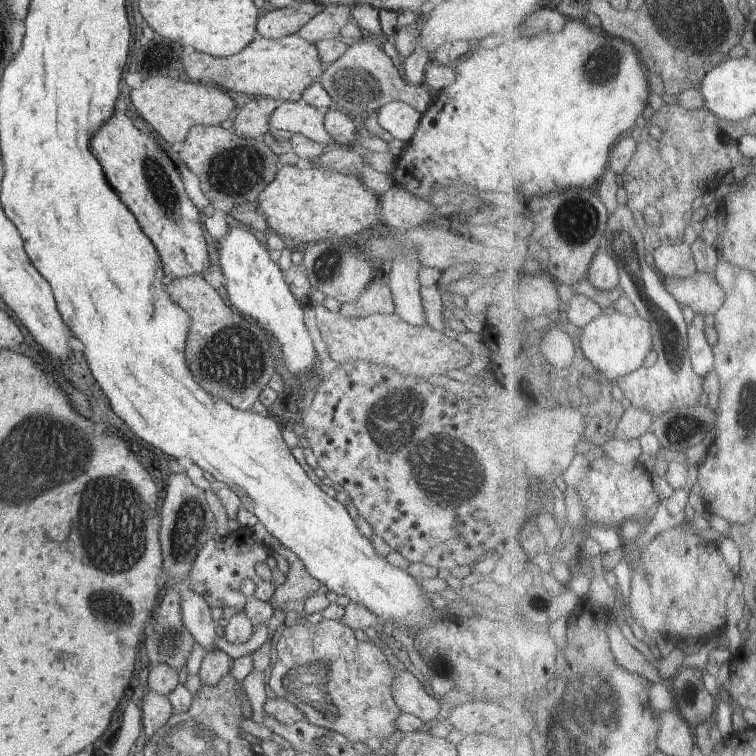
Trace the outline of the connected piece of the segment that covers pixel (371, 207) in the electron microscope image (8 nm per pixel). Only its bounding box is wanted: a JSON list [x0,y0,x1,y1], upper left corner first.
[257,163,381,246]

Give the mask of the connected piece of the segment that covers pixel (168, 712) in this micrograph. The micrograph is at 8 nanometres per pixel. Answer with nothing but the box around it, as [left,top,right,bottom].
[141,691,174,738]

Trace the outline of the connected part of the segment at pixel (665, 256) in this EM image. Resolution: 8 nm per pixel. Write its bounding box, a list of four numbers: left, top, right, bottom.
[654,244,698,277]

